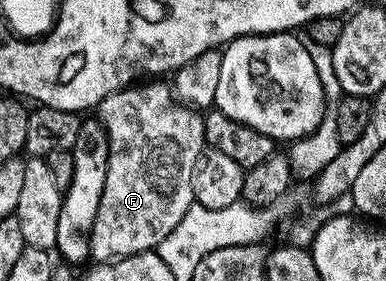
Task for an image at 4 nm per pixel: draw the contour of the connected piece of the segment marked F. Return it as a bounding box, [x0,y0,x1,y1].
[91,80,205,263]

